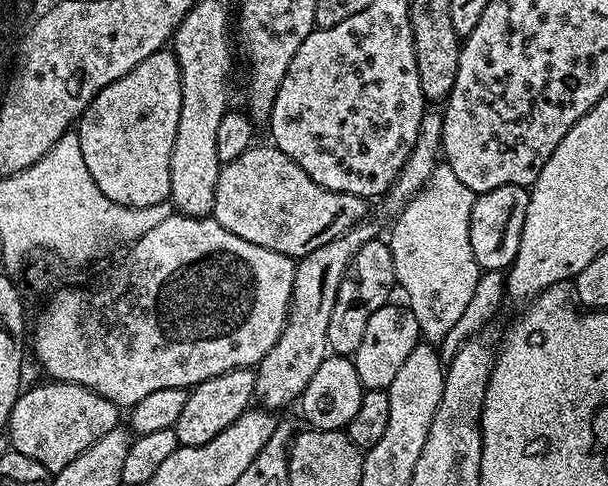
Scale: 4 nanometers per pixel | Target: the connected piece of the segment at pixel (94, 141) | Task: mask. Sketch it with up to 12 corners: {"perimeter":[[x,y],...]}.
{"perimeter":[[140,60],[76,123],[116,204],[170,197],[180,68]]}

